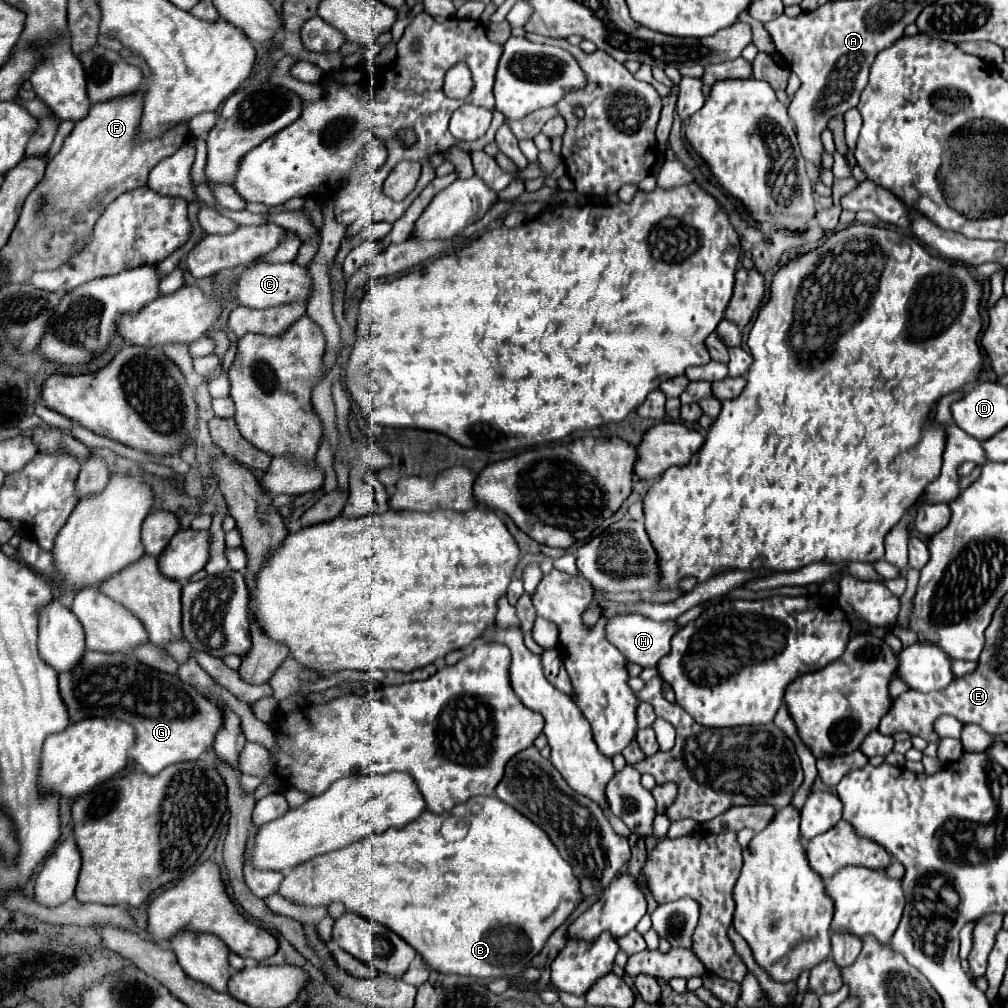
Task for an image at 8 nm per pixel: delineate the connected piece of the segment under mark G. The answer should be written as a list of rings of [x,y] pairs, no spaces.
[[[85,652],[83,662],[75,670],[59,676],[59,690],[73,722],[91,718],[91,716],[103,716],[103,718],[113,716],[129,722],[137,732],[137,742],[129,754],[147,774],[159,774],[165,766],[171,766],[177,762],[197,760],[213,746],[213,738],[217,736],[217,730],[221,730],[221,722],[223,722],[221,706],[201,696],[191,684],[181,682],[179,676],[175,674],[151,670],[149,666],[141,664],[137,658],[125,656],[125,654]]]

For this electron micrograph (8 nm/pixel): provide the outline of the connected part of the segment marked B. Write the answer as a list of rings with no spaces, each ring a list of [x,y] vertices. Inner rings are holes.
[[[495,796],[469,798],[469,802],[445,814],[423,812],[421,818],[401,830],[387,828],[383,834],[373,834],[341,850],[321,854],[293,868],[293,872],[283,878],[279,892],[307,906],[327,906],[335,900],[343,902],[349,912],[363,914],[371,922],[381,922],[399,934],[433,970],[477,978],[517,976],[523,972],[551,932],[565,924],[583,902],[573,868],[561,858],[545,830]],[[447,816],[463,816],[469,820],[469,834],[463,840],[447,842],[441,836],[441,824]]]

